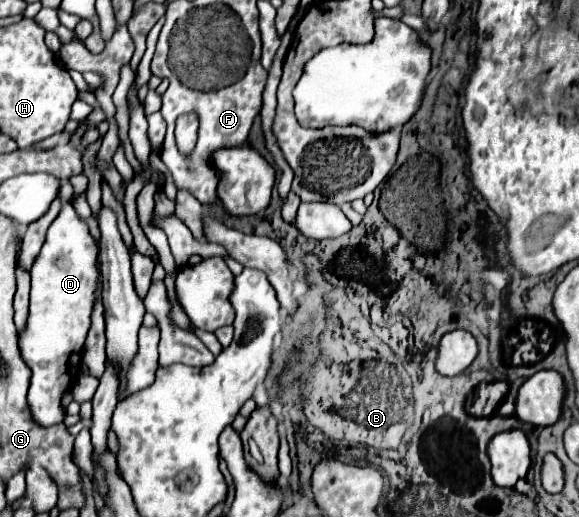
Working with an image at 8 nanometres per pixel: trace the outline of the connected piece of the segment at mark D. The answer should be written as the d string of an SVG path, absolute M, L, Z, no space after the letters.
M64 203L60 215L48 229L46 243L30 269L32 289L28 319L24 331L18 333L18 347L24 363L30 367L28 407L40 427L64 421L62 397L78 377L86 333L90 329L90 313L96 291L96 241L88 225L76 215L70 203Z

